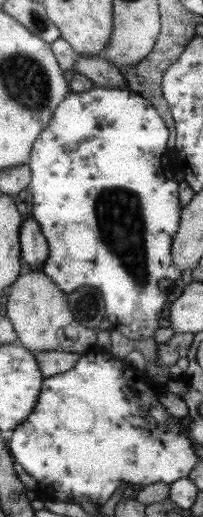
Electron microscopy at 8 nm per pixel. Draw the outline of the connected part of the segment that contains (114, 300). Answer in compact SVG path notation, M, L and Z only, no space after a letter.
M94 86L86 92L68 94L68 97L60 102L52 121L48 121L48 128L36 138L30 162L27 164L31 171L31 182L26 187L26 190L32 194L31 214L34 220L39 222L50 246L50 254L45 262L43 274L52 278L52 282L68 295L82 285L98 287L105 300L106 325L111 330L121 332L130 340L154 338L154 332L160 326L160 314L166 304L166 294L160 290L160 280L166 278L174 282L180 278L180 270L172 262L172 245L175 242L178 220L180 220L180 198L178 198L178 181L174 180L176 171L170 168L170 163L174 159L167 148L170 135L168 126L154 105L144 99L140 93L130 88Z

